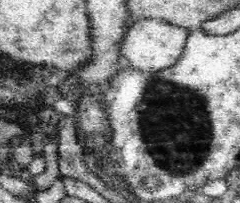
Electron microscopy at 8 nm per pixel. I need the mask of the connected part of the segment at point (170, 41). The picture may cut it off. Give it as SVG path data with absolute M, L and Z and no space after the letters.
M142 19L134 22L124 35L121 47L121 56L125 57L131 68L143 72L158 72L171 67L181 57L185 49L186 39L190 31L183 27L177 27L169 22L159 20Z

